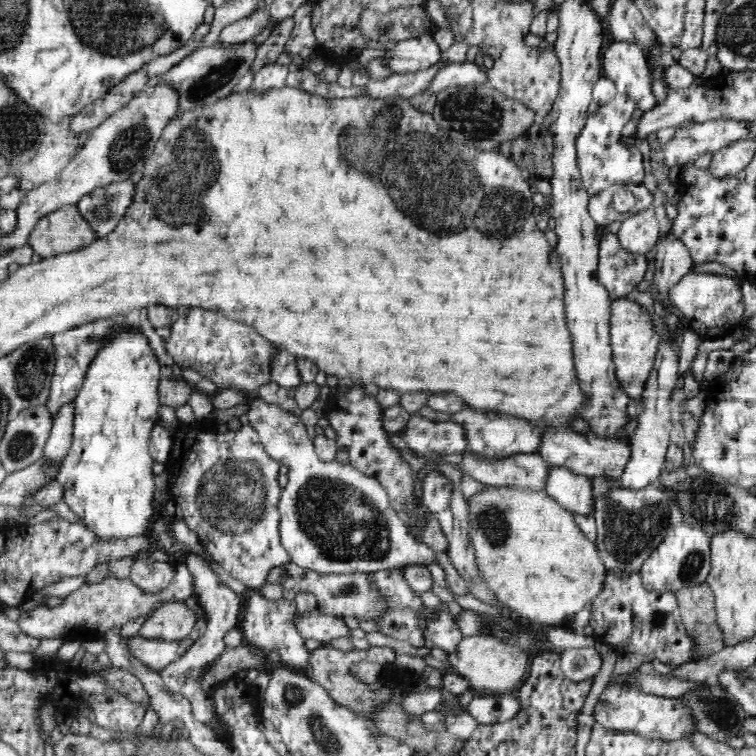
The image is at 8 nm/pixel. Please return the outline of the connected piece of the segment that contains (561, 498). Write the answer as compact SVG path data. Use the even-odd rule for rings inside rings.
M551 466L547 494L562 508L571 513L592 516L595 511L595 491L590 480L566 471L566 468Z

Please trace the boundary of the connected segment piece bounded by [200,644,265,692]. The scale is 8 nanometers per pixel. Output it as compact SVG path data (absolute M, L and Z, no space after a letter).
M244 644L236 648L225 647L218 664L204 674L200 683L205 690L213 692L215 688L227 681L232 681L241 671L249 668L265 668L264 656Z

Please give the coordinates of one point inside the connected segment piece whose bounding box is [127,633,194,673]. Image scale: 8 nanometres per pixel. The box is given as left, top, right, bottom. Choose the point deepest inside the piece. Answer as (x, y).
(155, 653)

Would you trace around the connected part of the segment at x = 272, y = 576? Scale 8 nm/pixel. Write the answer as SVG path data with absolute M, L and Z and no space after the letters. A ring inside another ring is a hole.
M286 562L273 566L265 578L265 584L278 584L284 592L307 592L316 599L318 610L322 614L330 614L340 618L356 618L356 620L364 620L364 622L380 622L388 608L388 598L382 595L382 591L374 585L372 581L372 573L319 573L318 571L304 568L294 562Z

